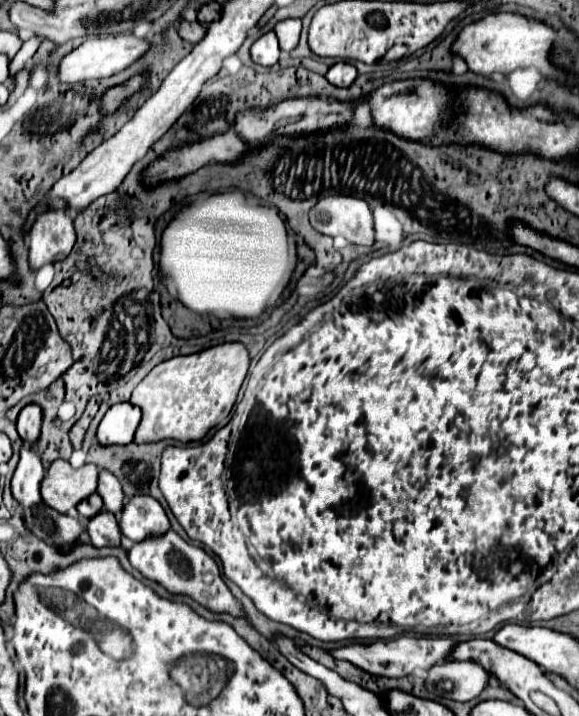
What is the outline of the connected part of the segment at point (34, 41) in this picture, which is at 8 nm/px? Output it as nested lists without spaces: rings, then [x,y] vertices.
[[[31,38],[31,40],[23,42],[23,46],[21,46],[13,60],[9,63],[9,79],[15,77],[16,73],[23,69],[25,64],[33,58],[35,50],[39,48],[39,44],[41,44],[39,38]]]

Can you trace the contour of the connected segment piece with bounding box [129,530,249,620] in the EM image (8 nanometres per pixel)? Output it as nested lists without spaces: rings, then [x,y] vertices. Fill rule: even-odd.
[[[169,530],[169,532],[167,532],[165,536],[161,536],[161,538],[147,538],[145,542],[133,544],[131,550],[129,550],[129,562],[131,562],[131,566],[133,566],[135,570],[139,570],[147,580],[161,584],[161,586],[163,586],[167,592],[171,592],[171,594],[189,596],[191,600],[199,602],[203,608],[207,608],[207,610],[211,610],[211,612],[215,612],[215,614],[231,614],[233,618],[245,618],[245,620],[249,620],[249,616],[245,614],[241,602],[231,594],[231,590],[227,588],[227,584],[223,582],[221,570],[219,570],[217,562],[215,562],[203,548],[193,546],[193,544],[187,544],[187,542],[185,542],[177,532],[173,532],[173,530]]]

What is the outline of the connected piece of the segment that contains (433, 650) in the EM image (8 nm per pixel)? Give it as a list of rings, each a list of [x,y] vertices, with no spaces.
[[[404,634],[395,638],[395,640],[389,640],[389,642],[387,640],[385,642],[383,640],[375,640],[371,644],[347,644],[347,646],[341,646],[341,648],[331,650],[329,654],[335,660],[347,660],[353,666],[357,666],[357,668],[361,668],[361,670],[365,670],[369,674],[399,678],[399,676],[413,674],[415,668],[429,670],[431,666],[445,662],[445,658],[451,652],[453,644],[455,644],[455,640],[447,636],[417,637]]]

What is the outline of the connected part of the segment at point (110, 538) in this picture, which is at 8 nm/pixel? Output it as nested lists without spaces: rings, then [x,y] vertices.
[[[99,512],[93,520],[87,522],[87,534],[95,548],[119,548],[121,546],[121,530],[117,518],[111,512]]]

